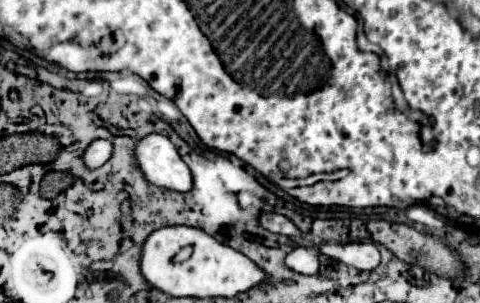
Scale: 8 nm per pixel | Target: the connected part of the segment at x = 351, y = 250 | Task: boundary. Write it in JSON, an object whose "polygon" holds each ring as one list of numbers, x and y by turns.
{"polygon":[[321,243,321,251,331,259,357,267,359,271,373,271,379,265,379,251,373,243]]}

